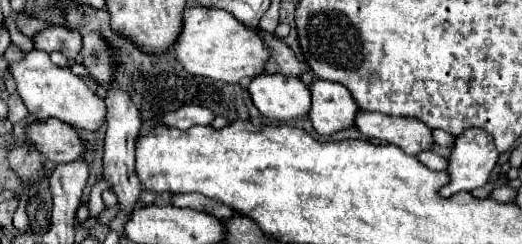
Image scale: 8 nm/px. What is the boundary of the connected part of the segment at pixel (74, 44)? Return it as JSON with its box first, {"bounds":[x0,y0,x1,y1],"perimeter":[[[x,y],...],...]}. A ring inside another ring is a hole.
{"bounds":[33,26,81,60],"perimeter":[[[49,26],[33,36],[33,44],[37,50],[43,50],[43,52],[67,50],[69,52],[67,56],[71,56],[71,60],[75,60],[79,54],[81,34],[75,32],[75,36],[71,36],[71,32],[67,32],[67,28],[63,28],[63,26]]]}

